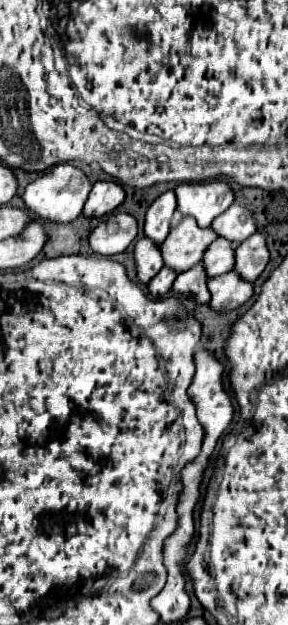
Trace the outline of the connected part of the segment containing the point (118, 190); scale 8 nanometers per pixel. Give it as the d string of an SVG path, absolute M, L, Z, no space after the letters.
M98 181L94 183L88 201L84 205L82 215L90 219L104 217L112 213L124 201L124 189L114 181Z

